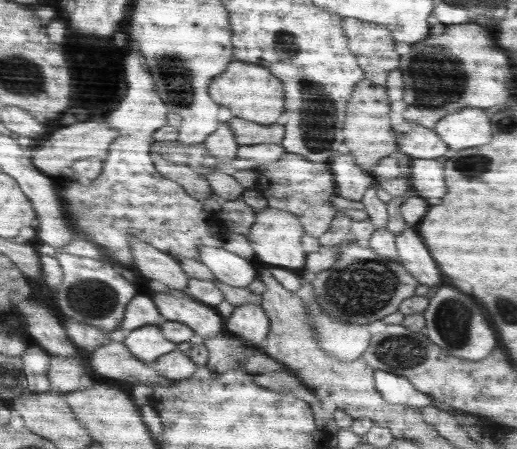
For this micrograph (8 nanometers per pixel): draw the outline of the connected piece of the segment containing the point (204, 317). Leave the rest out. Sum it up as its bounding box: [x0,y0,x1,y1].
[147,287,224,340]

